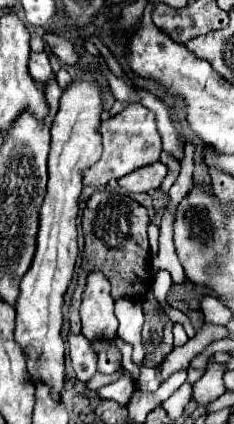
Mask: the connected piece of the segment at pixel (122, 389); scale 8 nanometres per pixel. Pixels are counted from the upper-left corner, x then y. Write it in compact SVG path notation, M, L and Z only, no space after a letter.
M119 377L117 381L97 389L97 397L99 399L115 399L121 405L129 403L131 393L133 393L133 381L129 377Z

